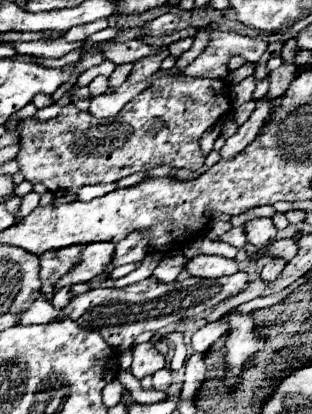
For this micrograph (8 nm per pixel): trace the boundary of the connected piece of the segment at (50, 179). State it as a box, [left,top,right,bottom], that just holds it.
[16,76,232,194]

